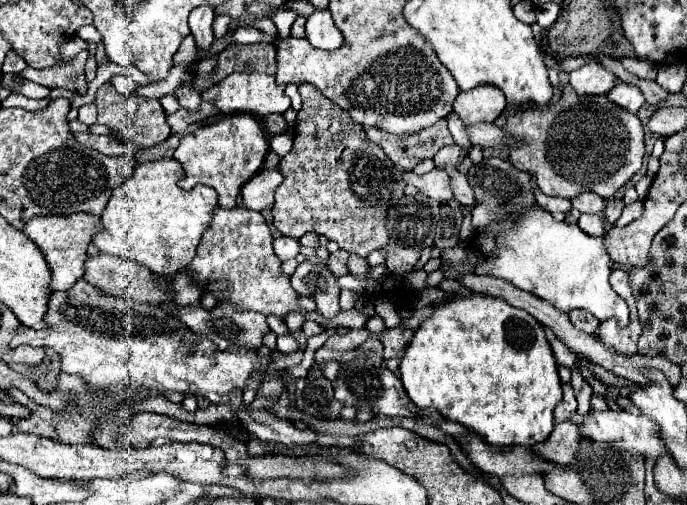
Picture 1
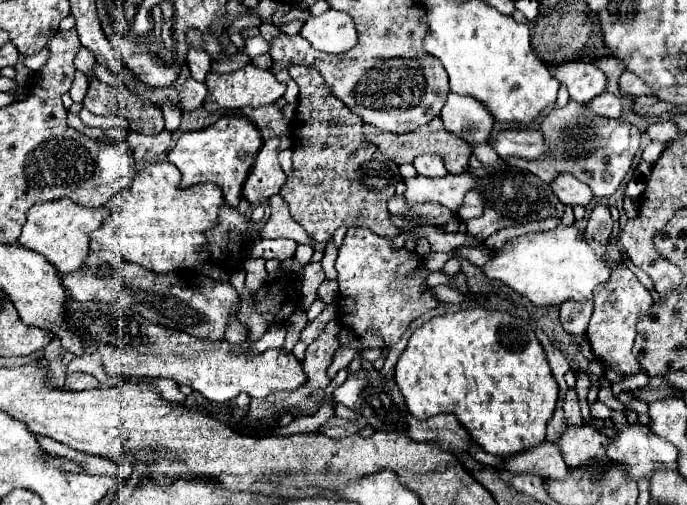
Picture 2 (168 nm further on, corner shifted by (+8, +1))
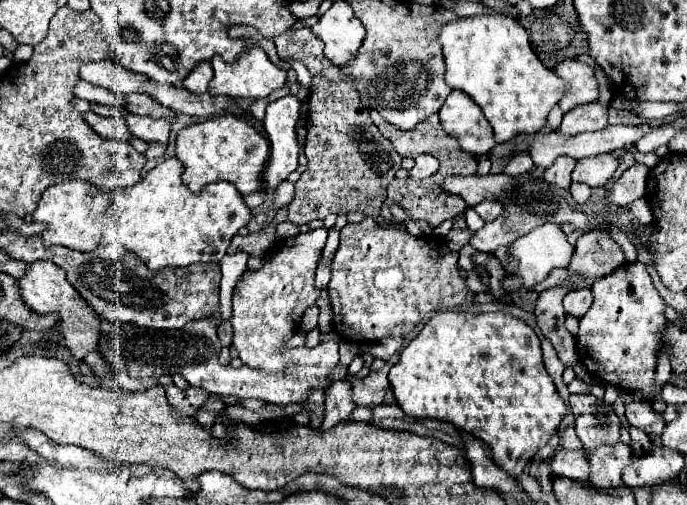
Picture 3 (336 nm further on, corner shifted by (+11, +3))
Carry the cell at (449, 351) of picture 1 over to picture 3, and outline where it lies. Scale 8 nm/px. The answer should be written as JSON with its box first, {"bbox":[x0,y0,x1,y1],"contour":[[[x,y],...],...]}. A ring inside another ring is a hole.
{"bbox":[389,313,567,477],"contour":[[[435,313],[421,333],[401,351],[399,363],[389,371],[389,383],[397,405],[407,415],[449,421],[459,431],[485,441],[493,451],[495,463],[511,477],[525,471],[525,465],[549,443],[561,419],[567,415],[567,407],[545,371],[539,337],[525,321],[505,313]]]}

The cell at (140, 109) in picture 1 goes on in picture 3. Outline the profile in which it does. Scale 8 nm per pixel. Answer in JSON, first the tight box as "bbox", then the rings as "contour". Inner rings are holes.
{"bbox":[125,93,175,121],"contour":[[[131,93],[125,97],[127,101],[127,111],[133,115],[149,115],[149,117],[163,117],[169,121],[175,121],[175,111],[173,109],[165,109],[159,101],[153,101],[153,97],[149,95],[141,95],[141,93]]]}

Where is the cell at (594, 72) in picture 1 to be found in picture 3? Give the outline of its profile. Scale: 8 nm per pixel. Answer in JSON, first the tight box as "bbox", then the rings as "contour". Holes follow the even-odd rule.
{"bbox":[555,59,597,113],"contour":[[[567,59],[561,61],[555,67],[555,73],[569,81],[569,93],[559,101],[559,107],[563,113],[571,111],[577,105],[585,105],[585,103],[593,103],[597,101],[597,81],[593,75],[593,69],[587,63],[581,63],[577,59]]]}

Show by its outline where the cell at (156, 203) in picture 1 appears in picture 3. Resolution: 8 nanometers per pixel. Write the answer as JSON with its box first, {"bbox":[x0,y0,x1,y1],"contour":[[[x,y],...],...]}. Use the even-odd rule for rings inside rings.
{"bbox":[101,157,251,271],"contour":[[[173,157],[161,161],[131,187],[101,191],[111,195],[111,203],[101,215],[105,243],[117,241],[153,271],[221,261],[235,233],[251,221],[251,209],[231,183],[211,183],[205,185],[201,193],[193,193],[183,183],[181,175],[183,165]],[[113,222],[117,223],[112,225]]]}

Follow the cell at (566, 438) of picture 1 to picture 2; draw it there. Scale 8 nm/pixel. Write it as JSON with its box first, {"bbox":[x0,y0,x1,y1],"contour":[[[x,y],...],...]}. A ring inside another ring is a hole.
{"bbox":[554,425,608,467],"contour":[[[590,425],[566,427],[564,433],[554,441],[554,445],[560,449],[562,459],[568,467],[578,467],[592,459],[608,459],[606,457],[608,437]]]}

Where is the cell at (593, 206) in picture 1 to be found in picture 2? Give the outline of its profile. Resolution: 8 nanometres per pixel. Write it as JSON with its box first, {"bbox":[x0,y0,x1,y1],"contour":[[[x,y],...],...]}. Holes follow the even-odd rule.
{"bbox":[550,175,592,205],"contour":[[[560,175],[550,187],[564,205],[588,205],[592,201],[590,187],[572,175]]]}

